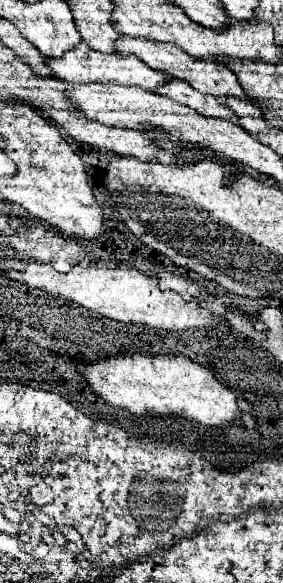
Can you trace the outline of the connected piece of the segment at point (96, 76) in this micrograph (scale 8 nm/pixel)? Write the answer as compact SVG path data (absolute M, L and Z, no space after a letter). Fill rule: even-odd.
M78 43L74 51L66 51L66 55L58 59L46 59L46 65L50 67L52 75L68 81L68 83L106 83L106 85L134 85L142 87L146 91L154 91L160 85L164 85L170 77L162 71L150 69L146 63L142 63L138 57L120 57L120 55L102 55L100 51L90 49L86 43Z

